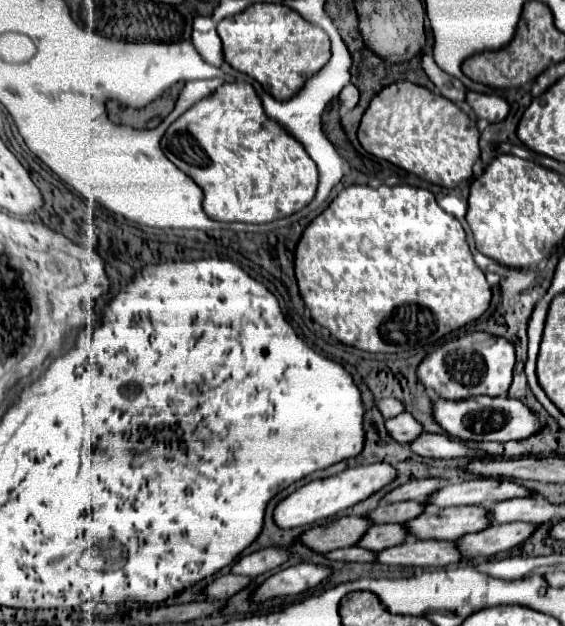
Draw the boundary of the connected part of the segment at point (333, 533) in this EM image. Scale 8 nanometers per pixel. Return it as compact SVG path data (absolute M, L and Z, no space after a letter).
M340 517L330 523L318 525L306 531L300 539L314 551L330 553L340 547L352 547L366 535L366 529L374 525L368 517Z

